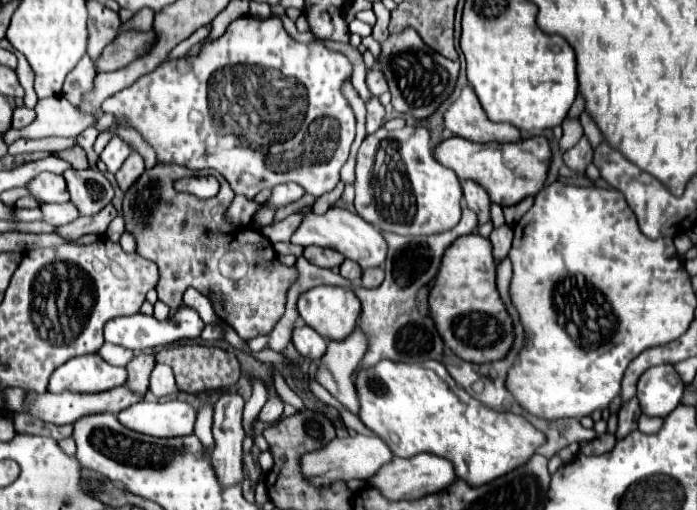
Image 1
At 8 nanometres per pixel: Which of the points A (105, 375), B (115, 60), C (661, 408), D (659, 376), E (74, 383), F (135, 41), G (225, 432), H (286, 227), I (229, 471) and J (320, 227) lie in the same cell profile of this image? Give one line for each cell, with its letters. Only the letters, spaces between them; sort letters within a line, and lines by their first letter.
A E
B F
C D
G I
H
J

